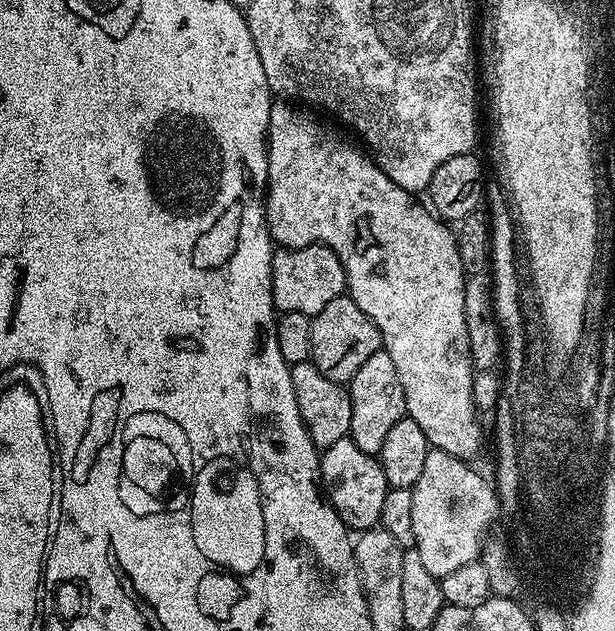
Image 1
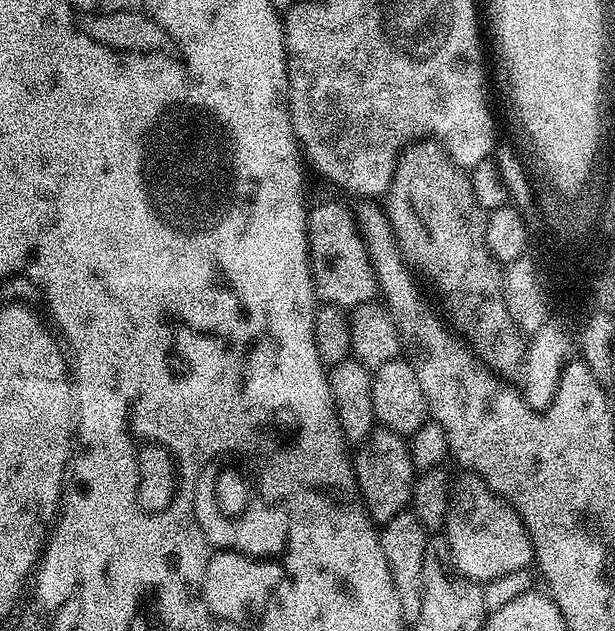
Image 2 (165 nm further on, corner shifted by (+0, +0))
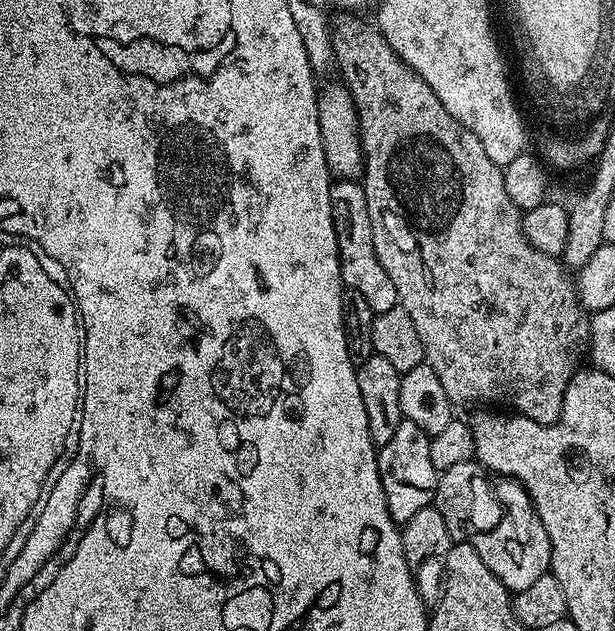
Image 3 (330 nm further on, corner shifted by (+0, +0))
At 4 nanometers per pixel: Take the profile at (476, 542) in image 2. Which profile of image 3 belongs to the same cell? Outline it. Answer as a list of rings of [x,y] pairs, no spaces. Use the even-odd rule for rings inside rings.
[[[504,478],[499,483],[496,496],[508,513],[489,532],[480,532],[477,536],[475,533],[470,542],[478,550],[478,558],[490,566],[490,574],[499,578],[508,587],[509,593],[515,594],[526,590],[526,586],[532,585],[538,578],[549,575],[552,547],[550,534],[546,534],[546,526],[542,526],[542,518],[538,518],[528,491],[516,480]]]

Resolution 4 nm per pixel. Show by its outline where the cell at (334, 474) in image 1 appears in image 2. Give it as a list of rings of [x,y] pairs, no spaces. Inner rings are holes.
[[[376,430],[359,445],[354,456],[356,481],[360,487],[360,497],[368,513],[377,525],[383,526],[394,518],[394,514],[405,511],[412,498],[412,485],[416,483],[418,470],[412,465],[412,455],[408,440],[396,432]]]

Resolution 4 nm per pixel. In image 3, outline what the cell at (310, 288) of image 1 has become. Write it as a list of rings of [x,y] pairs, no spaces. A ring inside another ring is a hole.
[[[340,180],[333,183],[330,190],[330,206],[334,234],[338,238],[340,277],[345,288],[358,290],[358,294],[362,294],[362,298],[370,302],[373,313],[397,307],[394,282],[390,282],[390,274],[382,270],[382,262],[378,262],[378,254],[374,254],[374,230],[370,226],[370,210],[366,206],[363,183],[356,180]]]

